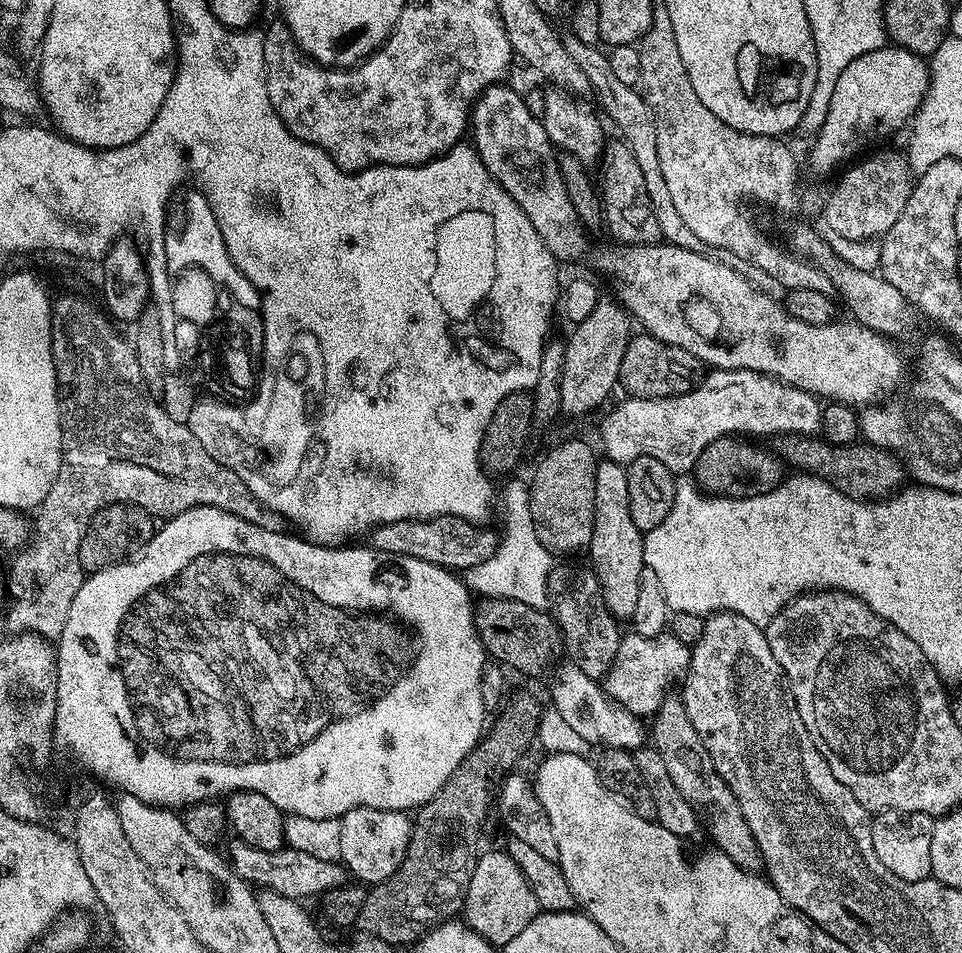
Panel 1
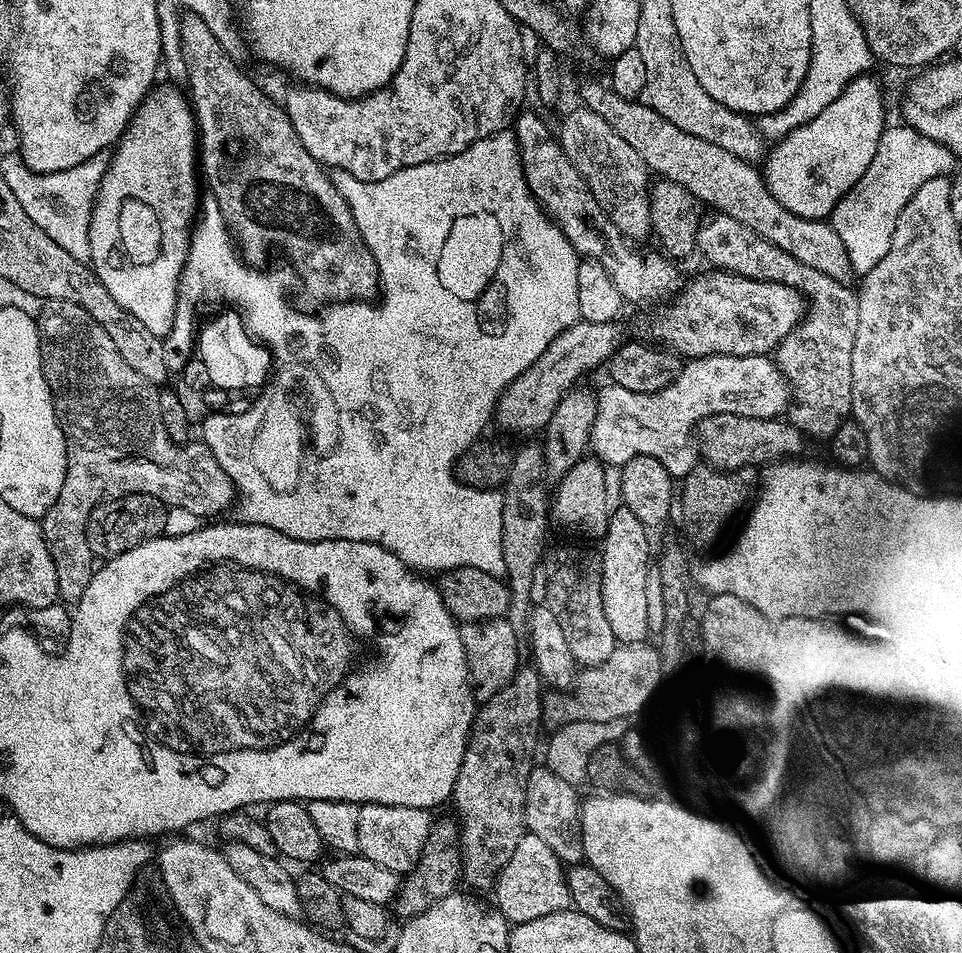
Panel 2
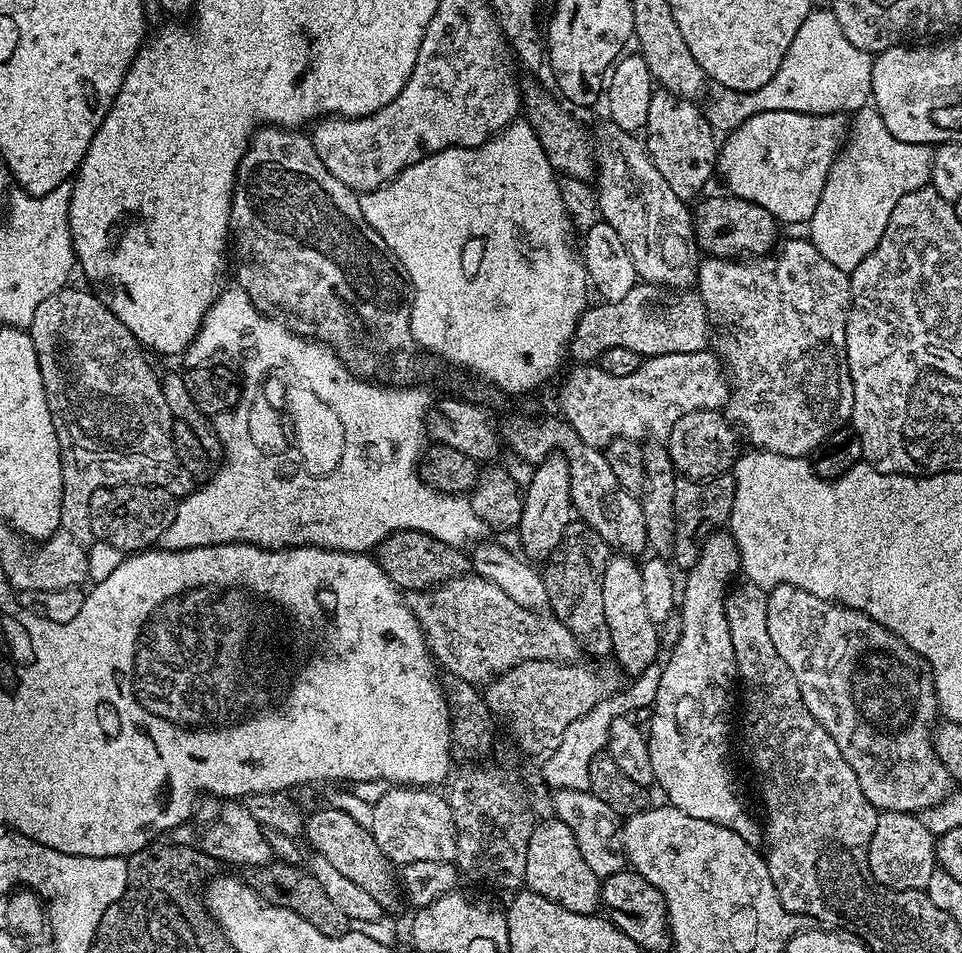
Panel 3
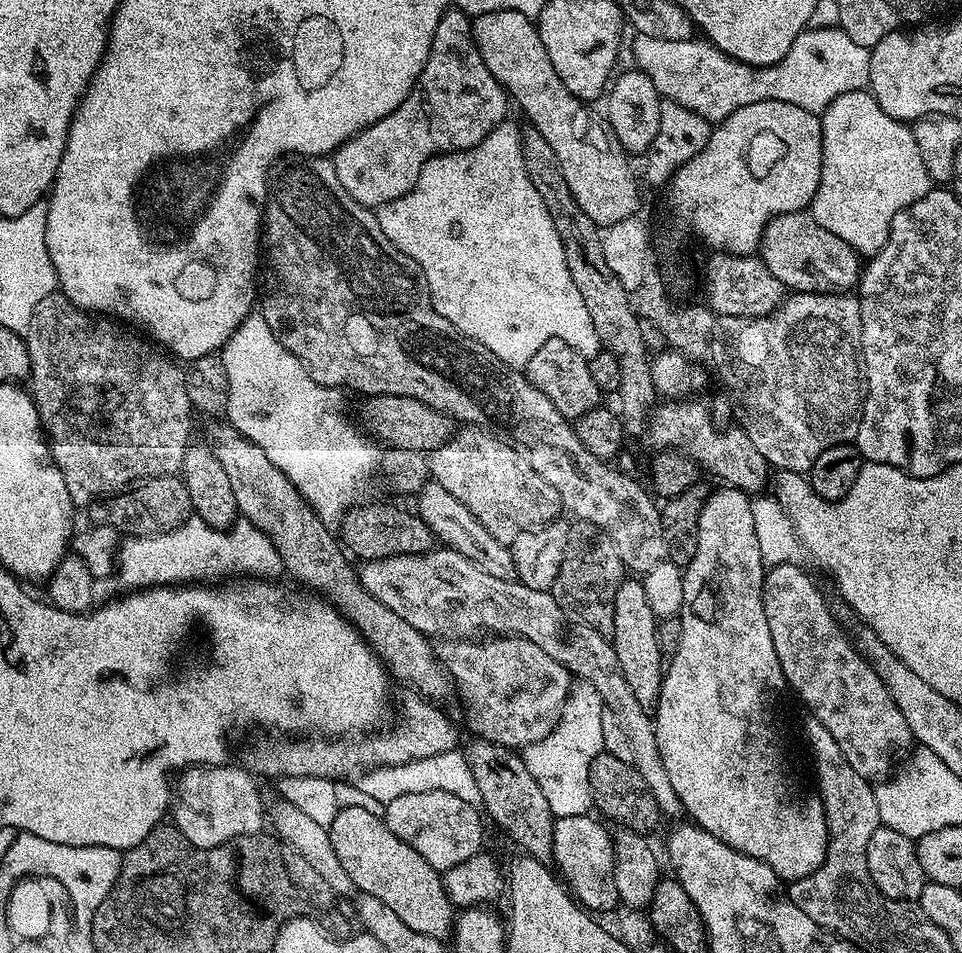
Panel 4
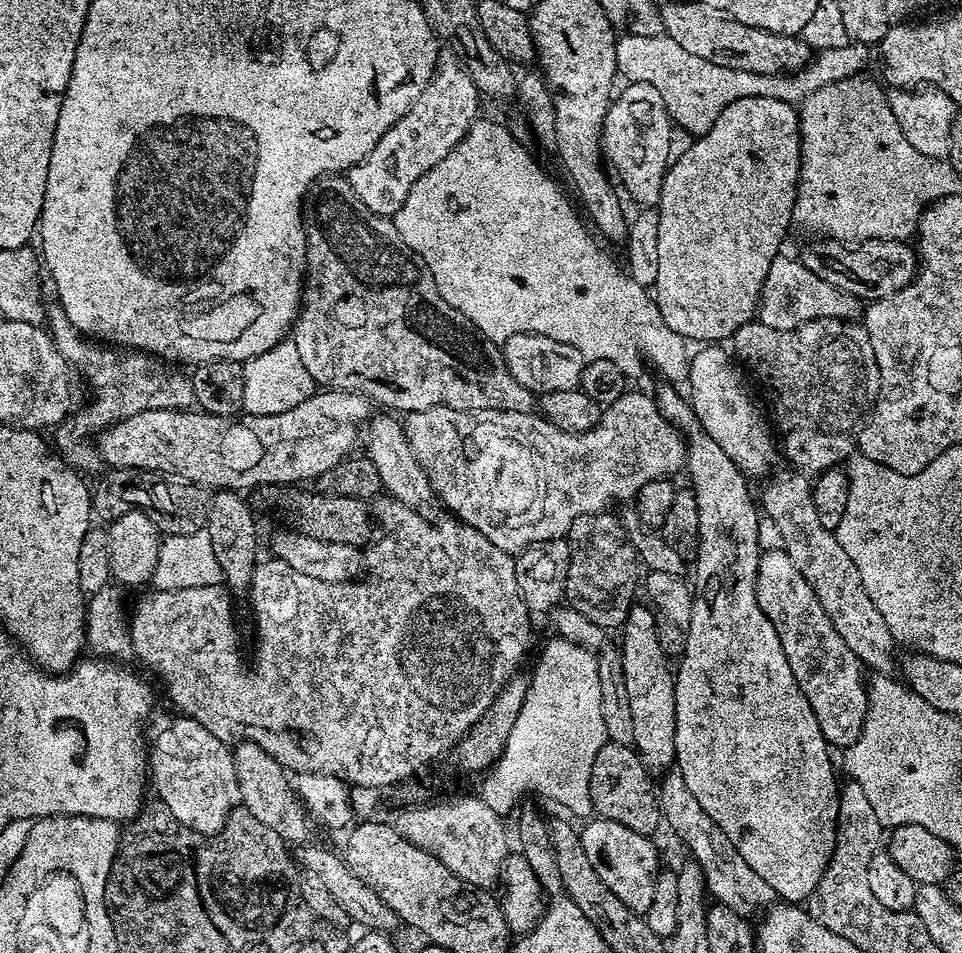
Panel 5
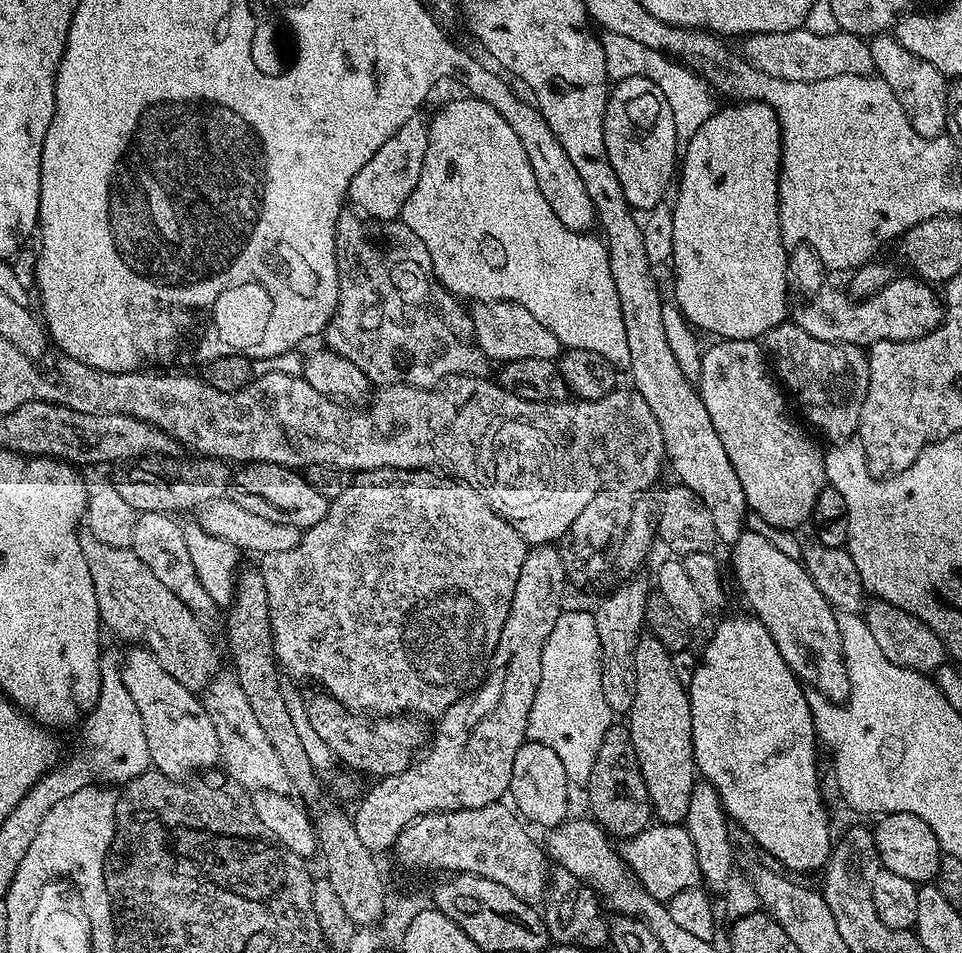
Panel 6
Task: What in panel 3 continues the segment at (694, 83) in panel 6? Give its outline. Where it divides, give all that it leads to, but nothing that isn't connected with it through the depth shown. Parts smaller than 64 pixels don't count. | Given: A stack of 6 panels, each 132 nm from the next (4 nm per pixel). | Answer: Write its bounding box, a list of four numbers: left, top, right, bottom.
[706,7,873,134]

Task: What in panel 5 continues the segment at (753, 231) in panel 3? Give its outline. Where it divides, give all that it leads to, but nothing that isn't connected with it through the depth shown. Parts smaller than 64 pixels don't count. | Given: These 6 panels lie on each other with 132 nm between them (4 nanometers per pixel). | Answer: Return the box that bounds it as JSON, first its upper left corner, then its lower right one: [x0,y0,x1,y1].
[798,238,918,302]

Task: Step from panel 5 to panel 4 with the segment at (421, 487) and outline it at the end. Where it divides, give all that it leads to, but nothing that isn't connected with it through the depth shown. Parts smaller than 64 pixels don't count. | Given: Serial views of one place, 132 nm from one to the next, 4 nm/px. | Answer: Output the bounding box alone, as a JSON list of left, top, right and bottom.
[414,482,516,579]

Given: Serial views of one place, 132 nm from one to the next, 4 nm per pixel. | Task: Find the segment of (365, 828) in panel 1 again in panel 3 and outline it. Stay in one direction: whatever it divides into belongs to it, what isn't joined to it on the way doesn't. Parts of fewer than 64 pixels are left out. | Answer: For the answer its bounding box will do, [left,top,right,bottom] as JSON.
[371,786,456,866]

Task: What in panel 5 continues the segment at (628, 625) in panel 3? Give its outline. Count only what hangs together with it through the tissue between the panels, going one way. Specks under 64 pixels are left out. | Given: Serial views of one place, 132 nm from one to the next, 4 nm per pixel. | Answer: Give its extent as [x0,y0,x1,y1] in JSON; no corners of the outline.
[618,603,676,774]

